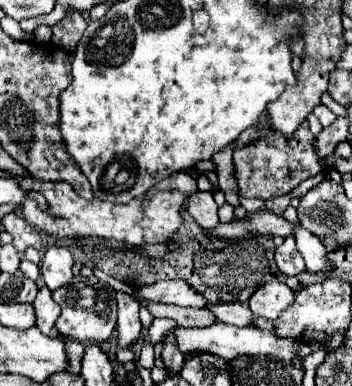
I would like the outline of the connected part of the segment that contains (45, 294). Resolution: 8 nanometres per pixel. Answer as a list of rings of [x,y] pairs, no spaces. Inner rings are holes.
[[[41,287],[33,307],[37,311],[37,329],[49,337],[61,337],[61,333],[55,327],[55,321],[59,317],[59,305],[51,299],[51,289],[49,287]]]

